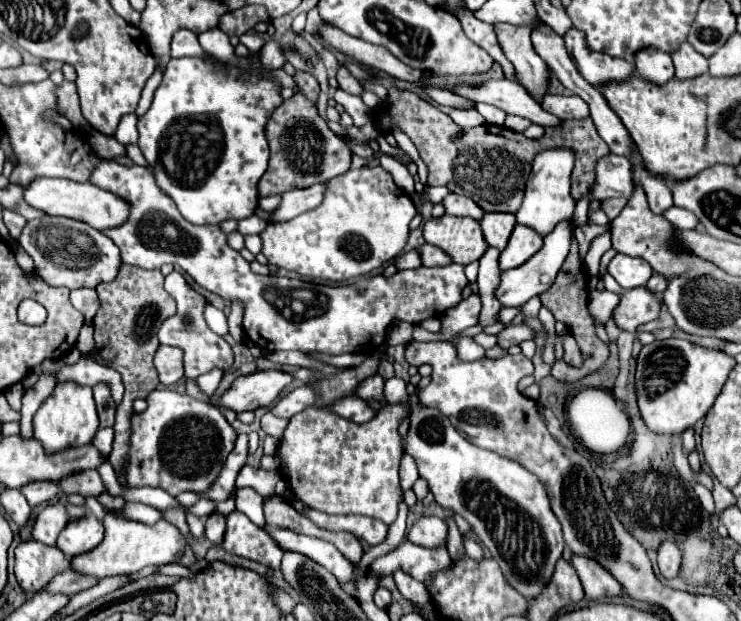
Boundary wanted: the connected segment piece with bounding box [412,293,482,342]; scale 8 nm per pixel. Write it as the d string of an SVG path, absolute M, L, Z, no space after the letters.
M472 293L467 299L463 299L458 305L446 310L441 315L441 332L430 333L415 325L413 340L419 342L450 341L459 333L477 324L481 308L480 296Z

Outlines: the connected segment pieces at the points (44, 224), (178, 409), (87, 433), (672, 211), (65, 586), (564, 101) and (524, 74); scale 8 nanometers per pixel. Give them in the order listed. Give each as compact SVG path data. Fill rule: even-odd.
M50 215L36 221L28 221L18 243L34 259L34 269L44 277L44 281L56 287L96 287L98 283L114 281L122 265L120 249L102 231L68 217Z
M154 389L146 397L146 403L148 403L146 411L132 413L130 417L130 431L132 431L130 449L126 455L126 465L122 467L126 485L128 487L160 487L170 495L180 495L182 491L198 491L198 493L208 491L216 483L220 469L224 467L224 453L228 457L228 453L234 449L234 443L238 437L234 427L224 419L224 415L214 403L198 401L190 395L178 395L168 389L164 391Z
M74 381L56 383L52 395L40 405L40 409L34 415L34 435L38 441L42 441L44 449L58 451L68 447L80 447L88 445L98 429L98 415L96 405L92 397L92 387L78 385Z
M672 205L670 209L666 209L662 215L670 223L674 223L678 229L696 229L696 225L698 225L698 219L696 219L696 215L692 211L676 207L676 205Z
M64 571L64 573L60 573L60 575L56 575L44 589L40 589L42 593L64 593L64 595L74 595L74 593L78 593L78 591L84 591L84 589L88 589L88 587L92 587L92 585L96 585L96 581L98 579L94 579L94 577L84 577L84 575L80 575L80 573L76 573L76 571Z
M544 95L542 101L544 109L548 109L548 113L568 121L568 119L586 119L590 115L588 103L582 97L576 95Z
M496 23L494 25L498 43L506 55L506 59L514 65L518 81L530 89L530 93L542 101L540 85L544 85L548 77L548 67L544 61L536 55L532 41L530 41L530 29L526 25L508 25L508 23Z

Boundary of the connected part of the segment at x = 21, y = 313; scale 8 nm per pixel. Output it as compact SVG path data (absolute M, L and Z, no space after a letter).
M26 299L20 303L18 307L18 317L22 323L28 323L28 325L42 325L48 317L48 311L34 299Z

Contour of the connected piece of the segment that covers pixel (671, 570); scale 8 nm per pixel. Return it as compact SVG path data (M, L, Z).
M664 541L658 547L658 567L660 567L660 573L664 577L668 577L668 579L678 575L678 569L680 569L680 549L672 541Z

